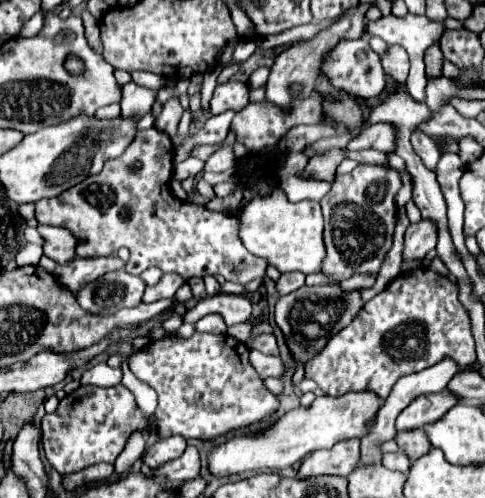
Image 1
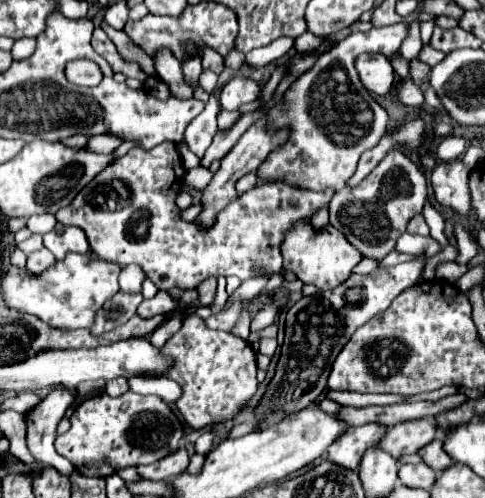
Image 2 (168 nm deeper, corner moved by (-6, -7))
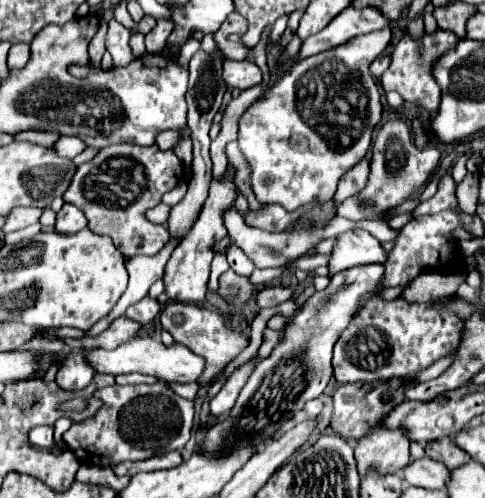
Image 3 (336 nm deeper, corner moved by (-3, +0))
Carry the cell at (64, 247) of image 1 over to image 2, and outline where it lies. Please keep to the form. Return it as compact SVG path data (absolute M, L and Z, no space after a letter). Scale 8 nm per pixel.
M59 223L43 235L43 245L55 255L55 259L65 259L67 253L89 253L85 233L79 227L65 227Z

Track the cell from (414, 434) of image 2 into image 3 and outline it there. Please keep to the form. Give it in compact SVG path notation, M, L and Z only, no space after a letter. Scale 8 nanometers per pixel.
M376 428L370 430L356 446L356 464L360 480L368 470L376 470L380 476L402 470L410 462L410 440L404 438L404 430Z

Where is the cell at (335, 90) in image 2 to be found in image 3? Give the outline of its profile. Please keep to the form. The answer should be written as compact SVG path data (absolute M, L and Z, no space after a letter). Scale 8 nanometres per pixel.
M384 28L308 56L288 68L284 76L242 114L238 146L250 164L250 184L260 204L280 204L288 212L294 212L312 202L326 204L332 200L340 178L366 156L372 144L372 132L382 120L380 92L368 68L386 50L388 42L390 28Z

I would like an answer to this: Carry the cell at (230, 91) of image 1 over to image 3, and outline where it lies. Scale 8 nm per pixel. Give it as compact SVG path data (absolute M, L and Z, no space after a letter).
M226 60L224 62L224 82L232 88L252 88L262 82L262 72L252 60Z

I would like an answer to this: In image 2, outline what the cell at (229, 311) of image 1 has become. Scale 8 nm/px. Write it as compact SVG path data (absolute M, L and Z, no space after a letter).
M243 309L243 311L241 311L241 317L239 317L239 321L235 323L235 327L231 329L231 333L235 333L235 337L247 339L247 337L249 337L249 323L251 323L251 315Z

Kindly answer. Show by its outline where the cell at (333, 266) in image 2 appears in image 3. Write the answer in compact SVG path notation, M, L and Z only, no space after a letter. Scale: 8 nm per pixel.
M354 230L338 236L338 242L332 250L330 272L342 272L360 264L384 264L388 252L382 248L380 240L376 240L370 232Z

